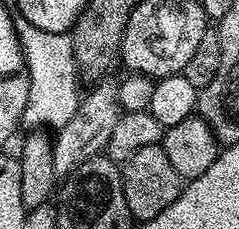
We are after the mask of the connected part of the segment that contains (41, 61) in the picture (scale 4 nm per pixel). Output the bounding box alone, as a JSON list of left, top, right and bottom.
[17,21,83,130]

